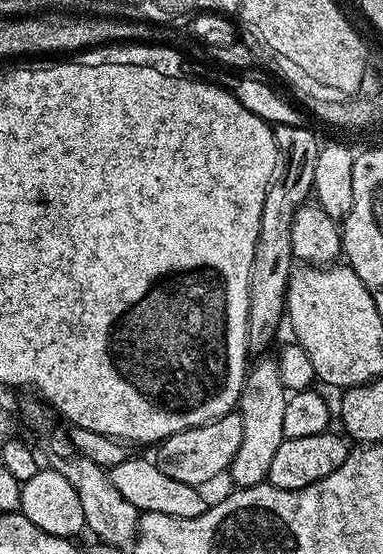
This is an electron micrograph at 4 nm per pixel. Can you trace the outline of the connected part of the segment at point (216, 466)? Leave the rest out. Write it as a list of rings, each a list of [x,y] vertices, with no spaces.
[[[233,411],[214,419],[205,425],[190,427],[186,431],[178,431],[165,441],[159,442],[160,449],[154,454],[158,468],[170,479],[178,479],[178,483],[186,483],[193,487],[204,487],[207,481],[229,472],[234,455],[238,455],[238,447],[242,447],[242,415]]]

